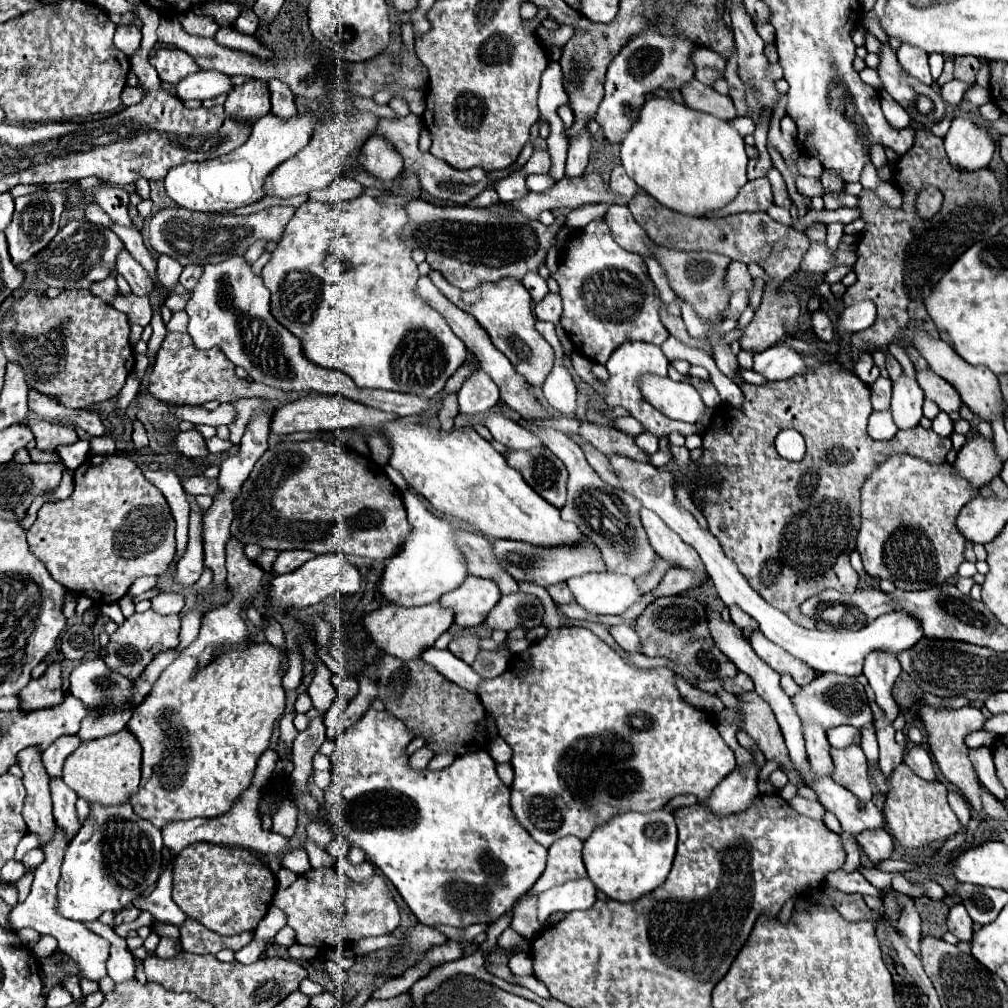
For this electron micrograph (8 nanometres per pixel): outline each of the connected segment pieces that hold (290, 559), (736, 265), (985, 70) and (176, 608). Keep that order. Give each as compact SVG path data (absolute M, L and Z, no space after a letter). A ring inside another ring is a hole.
M281 551L273 563L273 569L277 573L289 573L297 567L301 567L303 563L311 561L315 557L313 551Z
M733 261L731 267L729 267L729 271L727 271L727 277L729 277L727 279L727 285L729 285L731 293L735 293L739 289L747 289L747 291L753 289L753 279L751 279L745 263Z
M989 61L981 63L981 69L977 73L977 85L985 87L985 89L991 87L991 63Z
M161 593L151 599L151 609L159 615L171 615L179 613L183 609L183 597L179 593Z

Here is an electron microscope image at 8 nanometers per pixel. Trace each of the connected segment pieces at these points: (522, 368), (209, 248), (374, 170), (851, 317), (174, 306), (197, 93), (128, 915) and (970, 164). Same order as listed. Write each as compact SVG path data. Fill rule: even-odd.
M431 271L429 273L431 281L437 285L437 289L451 301L455 303L461 311L471 313L479 325L487 331L491 337L493 345L507 355L507 359L513 363L517 373L521 373L529 385L541 387L545 377L553 369L553 347L543 339L543 335L535 329L535 317L531 309L531 297L529 291L517 281L517 279L501 279L497 283L481 283L477 289L463 291L445 281L441 273Z
M289 205L267 207L259 213L251 215L211 215L211 213L191 213L183 207L161 209L157 215L151 217L151 247L157 253L169 255L177 259L181 265L205 265L225 261L233 255L245 255L245 251L257 239L279 241L283 235L285 225L293 217L297 209Z
M373 135L365 141L359 163L381 181L393 181L403 173L403 157L395 151L393 143L381 135Z
M869 299L859 301L857 305L847 307L847 309L841 313L839 321L837 321L837 325L839 325L837 331L839 331L839 335L845 335L845 333L853 335L853 333L857 333L857 331L869 329L869 327L875 323L875 313L877 313L877 309L875 309L873 301L869 301Z
M171 293L171 295L165 299L165 307L169 307L171 313L183 311L185 305L187 305L187 301L189 301L189 297L191 297L191 293L187 293L187 295L173 295L173 293Z
M199 71L193 73L177 83L177 97L179 99L213 99L217 95L229 93L233 89L231 77L217 73L217 71Z
M131 905L131 907L123 909L121 913L115 913L115 919L113 919L113 927L121 925L121 923L131 923L131 921L135 921L135 919L137 919L137 915L139 915L139 909Z
M955 117L945 135L945 151L955 167L977 171L989 165L995 141L985 127L975 125L969 117Z

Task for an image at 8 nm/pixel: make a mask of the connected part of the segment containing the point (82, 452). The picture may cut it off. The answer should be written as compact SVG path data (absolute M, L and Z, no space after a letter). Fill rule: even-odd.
M79 439L77 443L73 443L73 445L69 445L69 447L59 447L57 451L59 451L61 459L65 461L67 469L69 469L69 471L75 471L75 469L85 461L85 455L87 455L89 447L91 447L91 445L89 445L87 439Z

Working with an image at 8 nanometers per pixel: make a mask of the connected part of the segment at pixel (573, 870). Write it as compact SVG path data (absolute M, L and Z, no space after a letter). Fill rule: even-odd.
M563 837L553 841L553 845L549 847L547 869L537 879L537 883L529 889L527 895L537 895L565 881L587 877L587 871L581 859L581 847L583 847L583 841L577 837Z

